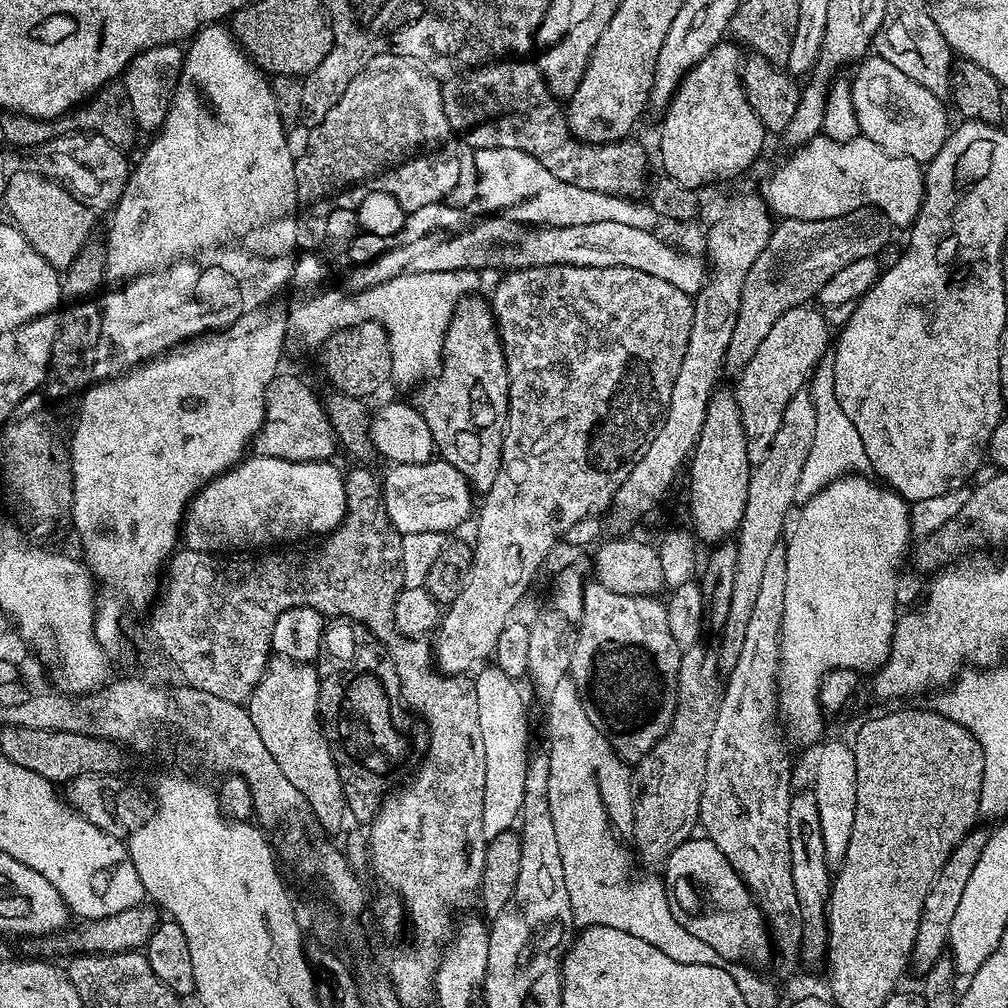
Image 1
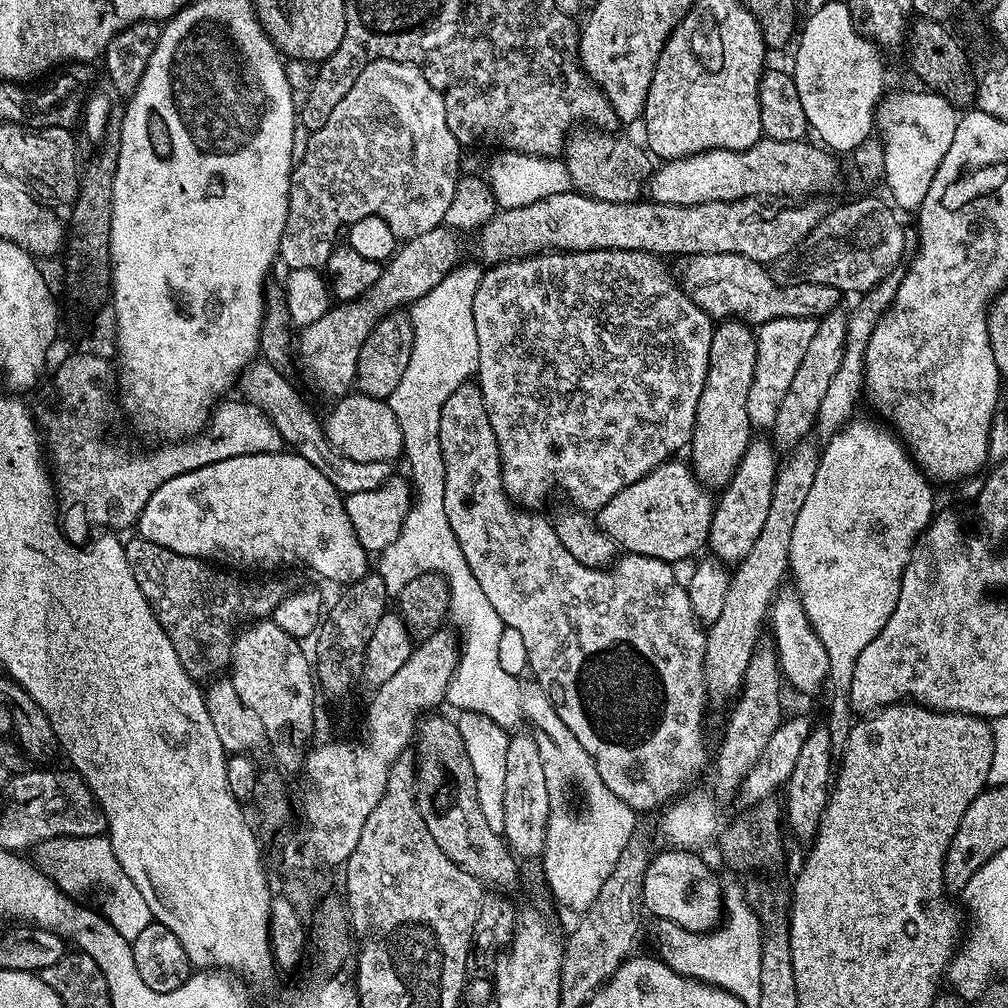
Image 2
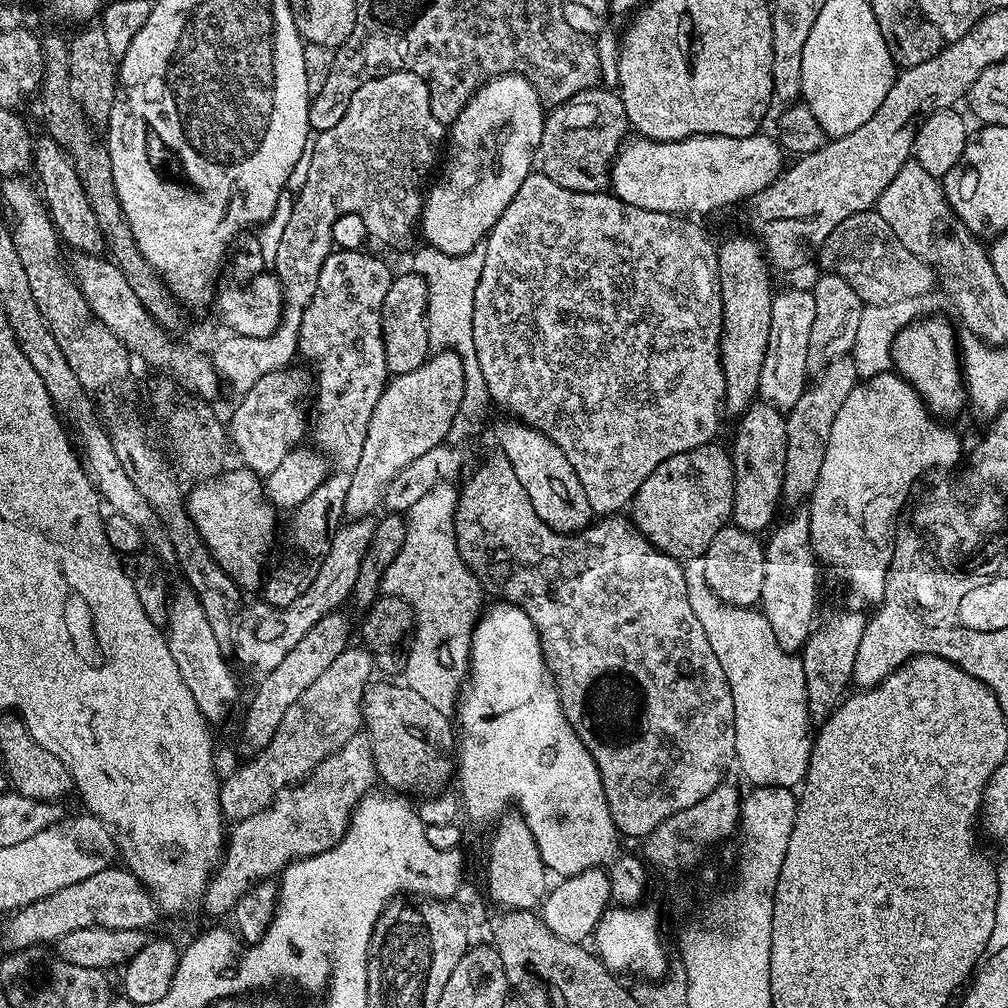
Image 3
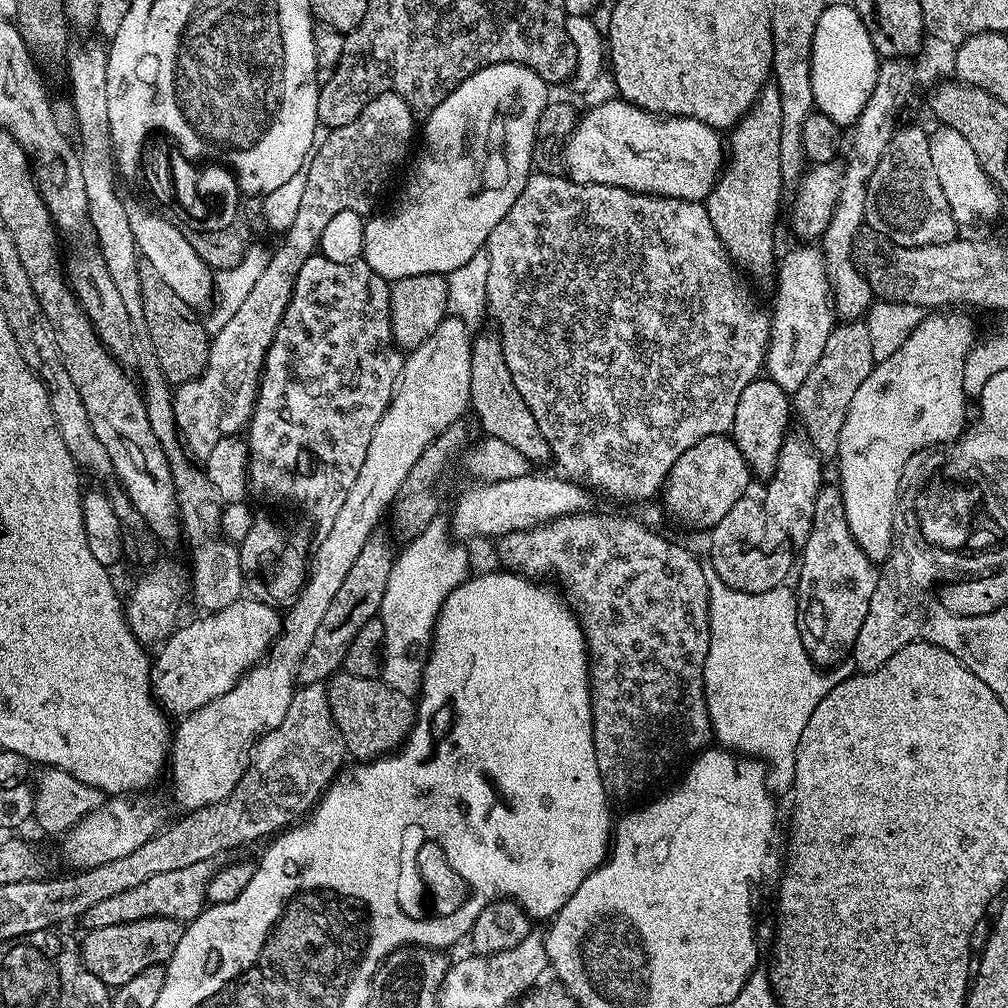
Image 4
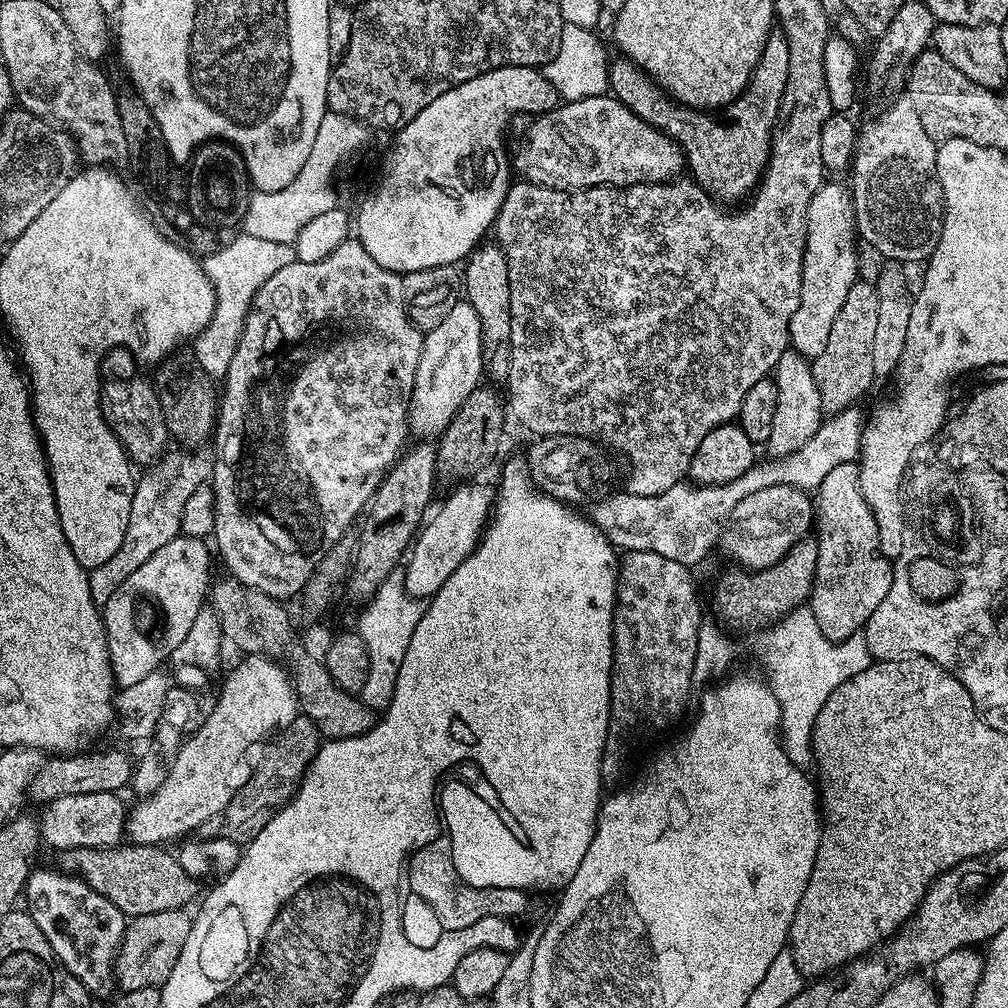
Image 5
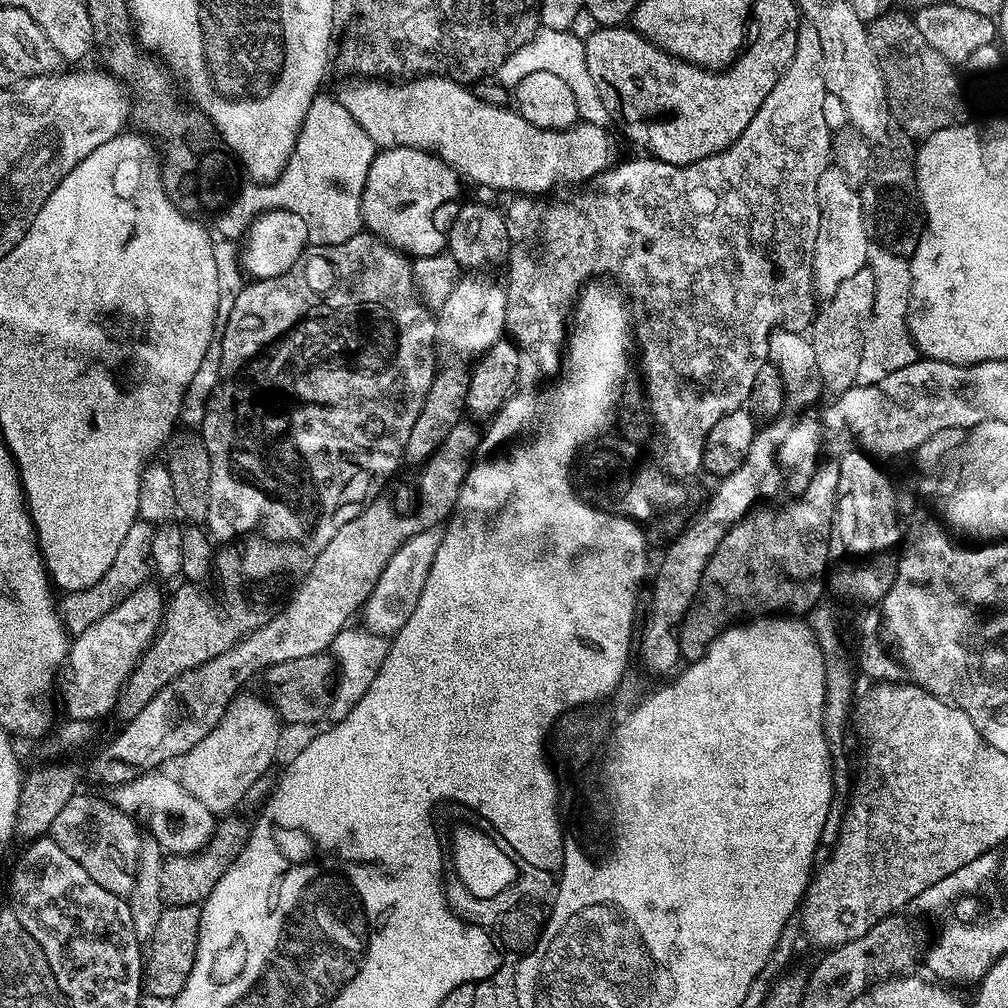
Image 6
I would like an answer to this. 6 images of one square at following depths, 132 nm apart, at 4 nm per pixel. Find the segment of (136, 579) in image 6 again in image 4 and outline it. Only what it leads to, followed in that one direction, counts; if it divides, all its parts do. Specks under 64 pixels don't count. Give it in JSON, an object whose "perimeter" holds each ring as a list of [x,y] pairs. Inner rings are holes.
{"perimeter":[[[384,92],[370,101],[354,122],[331,129],[328,137],[325,140],[323,137],[311,153],[306,164],[302,202],[298,204],[298,214],[291,227],[283,233],[284,245],[275,249],[262,278],[238,307],[238,312],[211,337],[210,358],[200,378],[175,389],[172,400],[176,427],[193,457],[207,458],[222,438],[245,431],[252,419],[252,408],[256,405],[266,354],[286,314],[302,264],[317,255],[322,234],[334,214],[342,214],[342,210],[354,210],[361,214],[373,211],[372,203],[383,194],[384,183],[407,158],[412,135],[415,132],[417,135],[418,120],[416,124],[412,115],[412,105],[397,92]]]}

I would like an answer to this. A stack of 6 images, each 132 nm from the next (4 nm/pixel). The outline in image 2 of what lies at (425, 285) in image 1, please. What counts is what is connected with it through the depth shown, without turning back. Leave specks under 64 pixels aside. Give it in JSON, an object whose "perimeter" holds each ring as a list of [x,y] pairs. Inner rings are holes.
{"perimeter":[[[459,265],[454,268],[442,282],[438,282],[438,286],[434,286],[434,290],[430,290],[430,294],[426,294],[422,298],[418,298],[410,306],[410,315],[412,325],[414,326],[414,346],[410,354],[410,366],[406,366],[406,371],[402,373],[402,382],[398,382],[398,390],[394,390],[394,394],[390,394],[387,404],[390,410],[397,416],[398,426],[401,427],[402,438],[404,439],[403,459],[408,459],[408,472],[410,483],[414,489],[414,499],[412,501],[412,509],[406,514],[402,530],[398,534],[398,538],[394,542],[390,542],[390,546],[386,546],[383,552],[379,553],[380,568],[378,574],[382,578],[382,582],[386,582],[386,590],[390,594],[398,594],[406,586],[406,582],[410,582],[410,578],[418,578],[418,574],[426,574],[427,572],[437,572],[439,576],[444,577],[444,581],[448,584],[448,611],[450,620],[456,623],[456,628],[460,631],[460,640],[458,636],[458,659],[456,661],[456,669],[452,674],[452,681],[448,683],[448,691],[446,693],[447,703],[453,704],[456,710],[460,712],[477,712],[477,714],[492,719],[494,723],[499,724],[505,730],[512,730],[515,724],[520,724],[524,720],[524,715],[528,715],[528,720],[532,726],[539,725],[542,716],[552,712],[552,703],[546,698],[540,700],[524,700],[524,688],[520,685],[521,677],[519,675],[502,670],[502,662],[498,658],[498,642],[502,642],[502,634],[504,633],[504,623],[502,618],[498,618],[494,606],[490,606],[490,598],[486,598],[486,594],[482,594],[482,586],[478,586],[478,578],[474,578],[474,574],[470,574],[470,566],[466,566],[466,558],[462,554],[462,550],[458,546],[458,542],[454,538],[454,530],[450,530],[450,522],[446,518],[446,510],[444,509],[444,491],[446,490],[446,462],[442,458],[442,446],[440,445],[440,415],[442,414],[442,406],[450,398],[452,394],[463,384],[471,381],[477,375],[476,367],[478,366],[478,334],[474,334],[474,294],[478,290],[483,271],[474,266]]]}

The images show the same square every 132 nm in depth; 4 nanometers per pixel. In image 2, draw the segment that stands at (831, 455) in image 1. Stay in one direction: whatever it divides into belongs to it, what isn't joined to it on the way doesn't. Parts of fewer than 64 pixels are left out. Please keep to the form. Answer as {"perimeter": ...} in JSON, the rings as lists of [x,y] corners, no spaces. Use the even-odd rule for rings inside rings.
{"perimeter":[[[897,270],[886,274],[878,286],[874,286],[869,292],[863,293],[860,300],[853,306],[852,312],[847,313],[848,325],[846,326],[846,346],[842,350],[842,362],[838,365],[838,371],[834,373],[834,379],[826,390],[826,398],[822,398],[822,410],[816,415],[816,428],[824,435],[831,438],[835,432],[840,431],[853,417],[856,408],[856,399],[862,396],[864,387],[864,359],[866,358],[866,346],[870,342],[872,327],[880,321],[880,315],[894,302],[894,294],[898,294],[898,286],[902,282],[904,272]]]}

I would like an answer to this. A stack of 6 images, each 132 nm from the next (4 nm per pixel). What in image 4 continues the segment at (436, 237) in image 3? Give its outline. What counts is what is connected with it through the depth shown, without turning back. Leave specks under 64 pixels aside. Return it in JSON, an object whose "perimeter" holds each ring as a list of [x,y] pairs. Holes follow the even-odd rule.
{"perimeter":[[[496,64],[478,70],[473,76],[466,78],[466,82],[459,84],[445,100],[438,102],[438,106],[434,106],[434,110],[427,113],[426,119],[428,121],[425,124],[423,121],[422,136],[424,132],[424,144],[428,148],[422,149],[420,157],[416,160],[416,169],[413,170],[412,177],[408,180],[408,192],[401,194],[400,201],[389,212],[378,213],[379,211],[377,211],[364,221],[364,255],[362,259],[370,266],[370,270],[374,270],[383,280],[391,282],[414,274],[434,274],[435,272],[447,274],[458,270],[458,266],[466,266],[466,262],[470,262],[470,258],[474,256],[475,252],[487,245],[490,230],[494,230],[494,226],[498,226],[498,222],[502,222],[502,218],[506,218],[506,210],[510,210],[510,206],[514,206],[518,194],[522,194],[523,183],[496,184],[496,168],[500,172],[525,171],[524,173],[527,173],[533,167],[532,151],[536,140],[535,130],[538,126],[539,115],[542,114],[543,108],[549,104],[550,95],[548,92],[550,92],[550,86],[542,77],[534,74],[534,70],[521,64]]]}

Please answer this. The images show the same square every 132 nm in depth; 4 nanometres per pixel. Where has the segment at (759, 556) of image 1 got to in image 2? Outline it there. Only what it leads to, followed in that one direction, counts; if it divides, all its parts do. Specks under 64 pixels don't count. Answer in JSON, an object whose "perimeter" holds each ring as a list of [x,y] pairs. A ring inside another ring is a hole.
{"perimeter":[[[840,310],[827,312],[816,320],[814,338],[810,341],[810,347],[806,349],[806,355],[802,357],[798,371],[790,381],[790,390],[786,390],[782,406],[778,406],[778,418],[774,418],[774,426],[770,430],[770,439],[777,449],[794,449],[805,443],[811,437],[808,435],[814,432],[816,415],[818,410],[822,410],[822,398],[826,398],[826,390],[830,386],[830,381],[834,379],[834,373],[838,371],[838,365],[842,362],[847,325],[847,315]]]}

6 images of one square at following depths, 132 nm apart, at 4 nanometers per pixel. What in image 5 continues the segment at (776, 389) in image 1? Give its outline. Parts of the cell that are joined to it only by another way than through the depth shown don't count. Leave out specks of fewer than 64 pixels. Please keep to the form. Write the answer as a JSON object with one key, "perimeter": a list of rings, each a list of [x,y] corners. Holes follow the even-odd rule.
{"perimeter":[[[825,182],[820,185],[810,207],[806,210],[806,246],[802,258],[802,294],[798,298],[798,310],[790,318],[788,343],[791,351],[809,358],[822,354],[830,338],[830,326],[850,294],[850,286],[857,283],[856,276],[856,211],[852,205],[852,193],[840,184]]]}

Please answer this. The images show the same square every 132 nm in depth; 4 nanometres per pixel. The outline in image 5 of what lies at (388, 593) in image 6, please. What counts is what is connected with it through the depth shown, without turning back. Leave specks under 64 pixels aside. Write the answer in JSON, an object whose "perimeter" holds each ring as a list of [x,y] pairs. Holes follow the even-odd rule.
{"perimeter":[[[464,482],[440,504],[440,509],[423,521],[410,545],[403,565],[404,589],[413,598],[431,598],[444,585],[446,578],[462,566],[462,562],[476,549],[485,527],[494,512],[493,489],[483,488],[476,482]],[[433,515],[433,516],[432,516]],[[432,516],[432,517],[431,517]],[[408,564],[408,565],[407,565]]]}

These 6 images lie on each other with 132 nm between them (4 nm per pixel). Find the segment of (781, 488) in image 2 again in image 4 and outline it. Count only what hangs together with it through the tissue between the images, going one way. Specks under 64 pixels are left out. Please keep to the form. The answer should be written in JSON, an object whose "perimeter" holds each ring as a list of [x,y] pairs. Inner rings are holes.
{"perimeter":[[[840,322],[826,338],[822,358],[814,370],[806,377],[806,382],[794,394],[794,416],[800,419],[803,435],[812,441],[816,455],[821,458],[835,457],[838,438],[842,432],[842,422],[846,420],[846,410],[854,399],[854,390],[866,382],[872,373],[872,365],[877,363],[874,350],[870,350],[870,330],[864,322]]]}

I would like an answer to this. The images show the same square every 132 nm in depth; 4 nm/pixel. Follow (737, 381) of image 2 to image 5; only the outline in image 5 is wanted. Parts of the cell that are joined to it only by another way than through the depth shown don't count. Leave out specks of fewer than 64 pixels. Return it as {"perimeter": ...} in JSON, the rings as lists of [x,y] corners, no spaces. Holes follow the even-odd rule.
{"perimeter":[[[773,30],[768,35],[762,58],[744,92],[719,110],[688,108],[685,104],[676,103],[663,88],[649,80],[633,60],[619,59],[613,59],[608,65],[611,95],[621,100],[635,116],[653,124],[678,145],[686,157],[687,171],[692,171],[689,172],[691,179],[705,188],[717,202],[740,202],[751,197],[768,167],[772,133],[780,118],[786,78],[790,78],[790,46],[786,46],[784,33]]]}

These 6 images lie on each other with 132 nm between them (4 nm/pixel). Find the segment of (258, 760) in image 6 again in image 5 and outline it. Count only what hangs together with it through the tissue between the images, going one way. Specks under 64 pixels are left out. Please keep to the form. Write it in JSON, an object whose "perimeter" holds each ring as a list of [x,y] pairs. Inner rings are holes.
{"perimeter":[[[245,655],[242,660],[244,661],[241,664],[227,669],[223,677],[224,685],[218,689],[213,712],[206,718],[206,722],[180,745],[162,786],[136,802],[140,804],[134,805],[133,808],[131,805],[126,816],[126,836],[131,843],[164,846],[169,843],[167,840],[179,841],[195,833],[207,820],[217,816],[228,805],[230,798],[234,798],[234,794],[242,790],[242,786],[246,786],[254,767],[253,761],[251,759],[248,761],[248,751],[255,744],[263,745],[269,738],[275,737],[278,730],[290,726],[290,722],[296,719],[298,715],[296,694],[292,688],[291,678],[284,668],[269,656]]]}

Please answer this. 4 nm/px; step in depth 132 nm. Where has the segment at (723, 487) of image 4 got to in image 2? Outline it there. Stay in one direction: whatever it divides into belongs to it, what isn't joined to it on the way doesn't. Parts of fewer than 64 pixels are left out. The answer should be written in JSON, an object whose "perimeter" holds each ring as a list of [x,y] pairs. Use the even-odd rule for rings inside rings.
{"perimeter":[[[669,458],[638,482],[618,490],[595,513],[594,519],[617,549],[673,564],[675,560],[693,559],[695,552],[707,545],[714,507],[711,494],[685,461],[683,464],[680,458]]]}

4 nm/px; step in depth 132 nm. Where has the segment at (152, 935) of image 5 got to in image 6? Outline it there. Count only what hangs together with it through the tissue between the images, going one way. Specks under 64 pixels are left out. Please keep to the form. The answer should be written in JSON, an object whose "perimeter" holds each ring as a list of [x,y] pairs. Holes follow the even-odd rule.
{"perimeter":[[[201,905],[168,906],[163,909],[153,938],[146,944],[143,957],[143,991],[160,1000],[171,1002],[186,986],[194,958],[198,954],[198,930],[200,929]]]}

